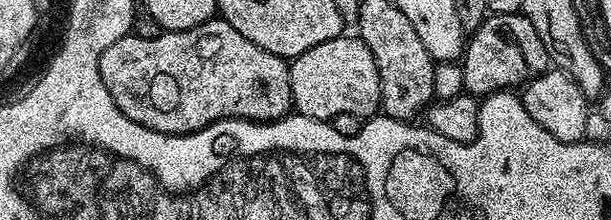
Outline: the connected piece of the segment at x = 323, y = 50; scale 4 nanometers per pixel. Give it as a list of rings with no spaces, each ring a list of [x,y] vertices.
[[[340,36],[333,40],[325,40],[317,44],[317,48],[309,48],[309,52],[301,52],[301,56],[290,59],[291,67],[291,101],[294,109],[310,118],[339,120],[342,114],[352,114],[358,120],[366,120],[380,109],[381,80],[377,72],[377,64],[373,60],[373,52],[358,36]]]

